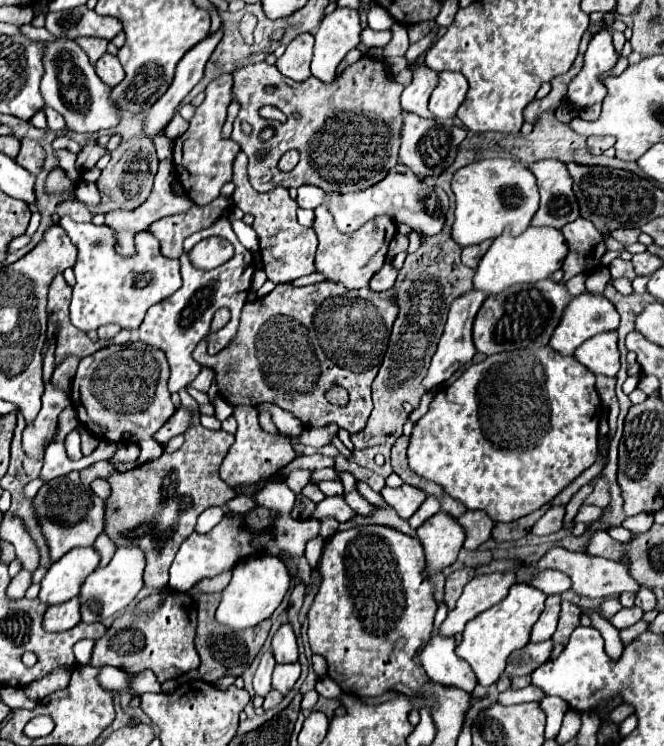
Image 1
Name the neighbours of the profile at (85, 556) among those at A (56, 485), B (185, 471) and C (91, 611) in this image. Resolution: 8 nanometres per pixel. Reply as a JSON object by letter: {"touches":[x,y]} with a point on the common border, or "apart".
{"A":{"touches":[70,550]},"B":"apart","C":{"touches":[85,579]}}

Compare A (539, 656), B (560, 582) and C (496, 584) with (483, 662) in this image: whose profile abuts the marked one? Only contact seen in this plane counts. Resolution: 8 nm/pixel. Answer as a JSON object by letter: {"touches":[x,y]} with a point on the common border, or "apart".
{"A":{"touches":[512,653]},"B":{"touches":[538,588]},"C":{"touches":[489,607]}}

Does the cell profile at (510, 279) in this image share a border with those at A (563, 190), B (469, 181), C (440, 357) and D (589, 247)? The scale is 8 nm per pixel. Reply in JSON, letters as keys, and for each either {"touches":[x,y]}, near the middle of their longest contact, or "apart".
{"A":{"touches":[547,226]},"B":{"touches":[510,233]},"C":{"touches":[481,291]},"D":{"touches":[567,248]}}

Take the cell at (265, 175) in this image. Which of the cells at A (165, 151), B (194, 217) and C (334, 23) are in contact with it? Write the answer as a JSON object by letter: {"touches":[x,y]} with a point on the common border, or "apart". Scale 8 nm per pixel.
{"A":"apart","B":"apart","C":{"touches":[322,80]}}

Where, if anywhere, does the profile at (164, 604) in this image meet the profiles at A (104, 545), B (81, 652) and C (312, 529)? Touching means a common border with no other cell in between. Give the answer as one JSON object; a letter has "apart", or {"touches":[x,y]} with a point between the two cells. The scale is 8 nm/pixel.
{"A":"apart","B":{"touches":[92,651]},"C":{"touches":[180,590]}}

